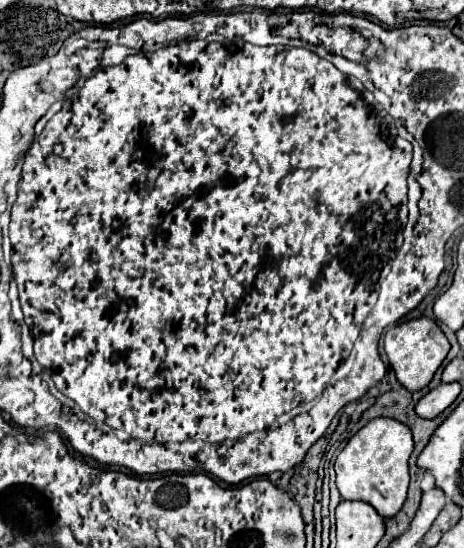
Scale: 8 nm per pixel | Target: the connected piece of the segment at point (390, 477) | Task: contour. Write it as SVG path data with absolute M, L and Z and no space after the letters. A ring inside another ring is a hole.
M373 419L359 429L345 449L335 459L337 489L343 499L359 499L369 503L381 517L397 515L407 499L409 487L409 455L413 451L413 437L407 425L395 419Z

